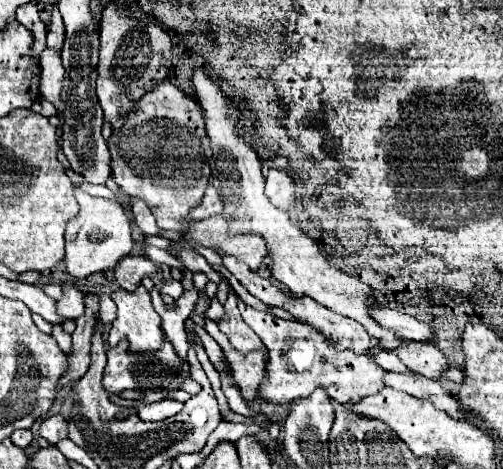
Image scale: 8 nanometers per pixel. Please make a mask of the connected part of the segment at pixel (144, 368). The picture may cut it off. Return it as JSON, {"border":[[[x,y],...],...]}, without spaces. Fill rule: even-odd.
{"border":[[[165,340],[161,350],[157,350],[157,354],[153,354],[153,358],[133,358],[133,354],[125,354],[125,342],[121,342],[115,348],[107,350],[103,388],[109,394],[119,394],[121,390],[127,390],[127,388],[143,390],[145,402],[157,402],[157,400],[167,398],[167,394],[171,390],[177,390],[181,386],[183,378],[187,378],[187,376],[189,376],[187,360],[181,360],[173,354],[173,346],[169,344],[169,340]]]}

